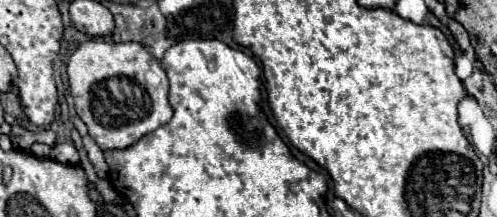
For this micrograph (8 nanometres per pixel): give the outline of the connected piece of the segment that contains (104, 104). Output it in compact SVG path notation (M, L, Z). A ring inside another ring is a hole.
M101 37L79 43L69 57L67 77L75 111L103 151L125 149L173 117L173 109L167 101L167 75L159 67L159 61L137 41L115 43L111 38ZM145 73L151 73L149 81Z

